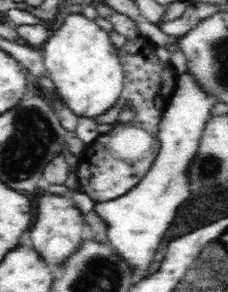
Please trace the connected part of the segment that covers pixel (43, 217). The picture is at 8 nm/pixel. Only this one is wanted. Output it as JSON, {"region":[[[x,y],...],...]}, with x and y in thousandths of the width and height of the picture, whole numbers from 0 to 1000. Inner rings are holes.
{"region":[[[224,664],[175,675],[167,716],[162,757],[127,791],[127,818],[145,836],[136,839],[140,856],[180,880],[206,911],[289,904],[364,839],[360,798],[373,743],[294,675]]]}

